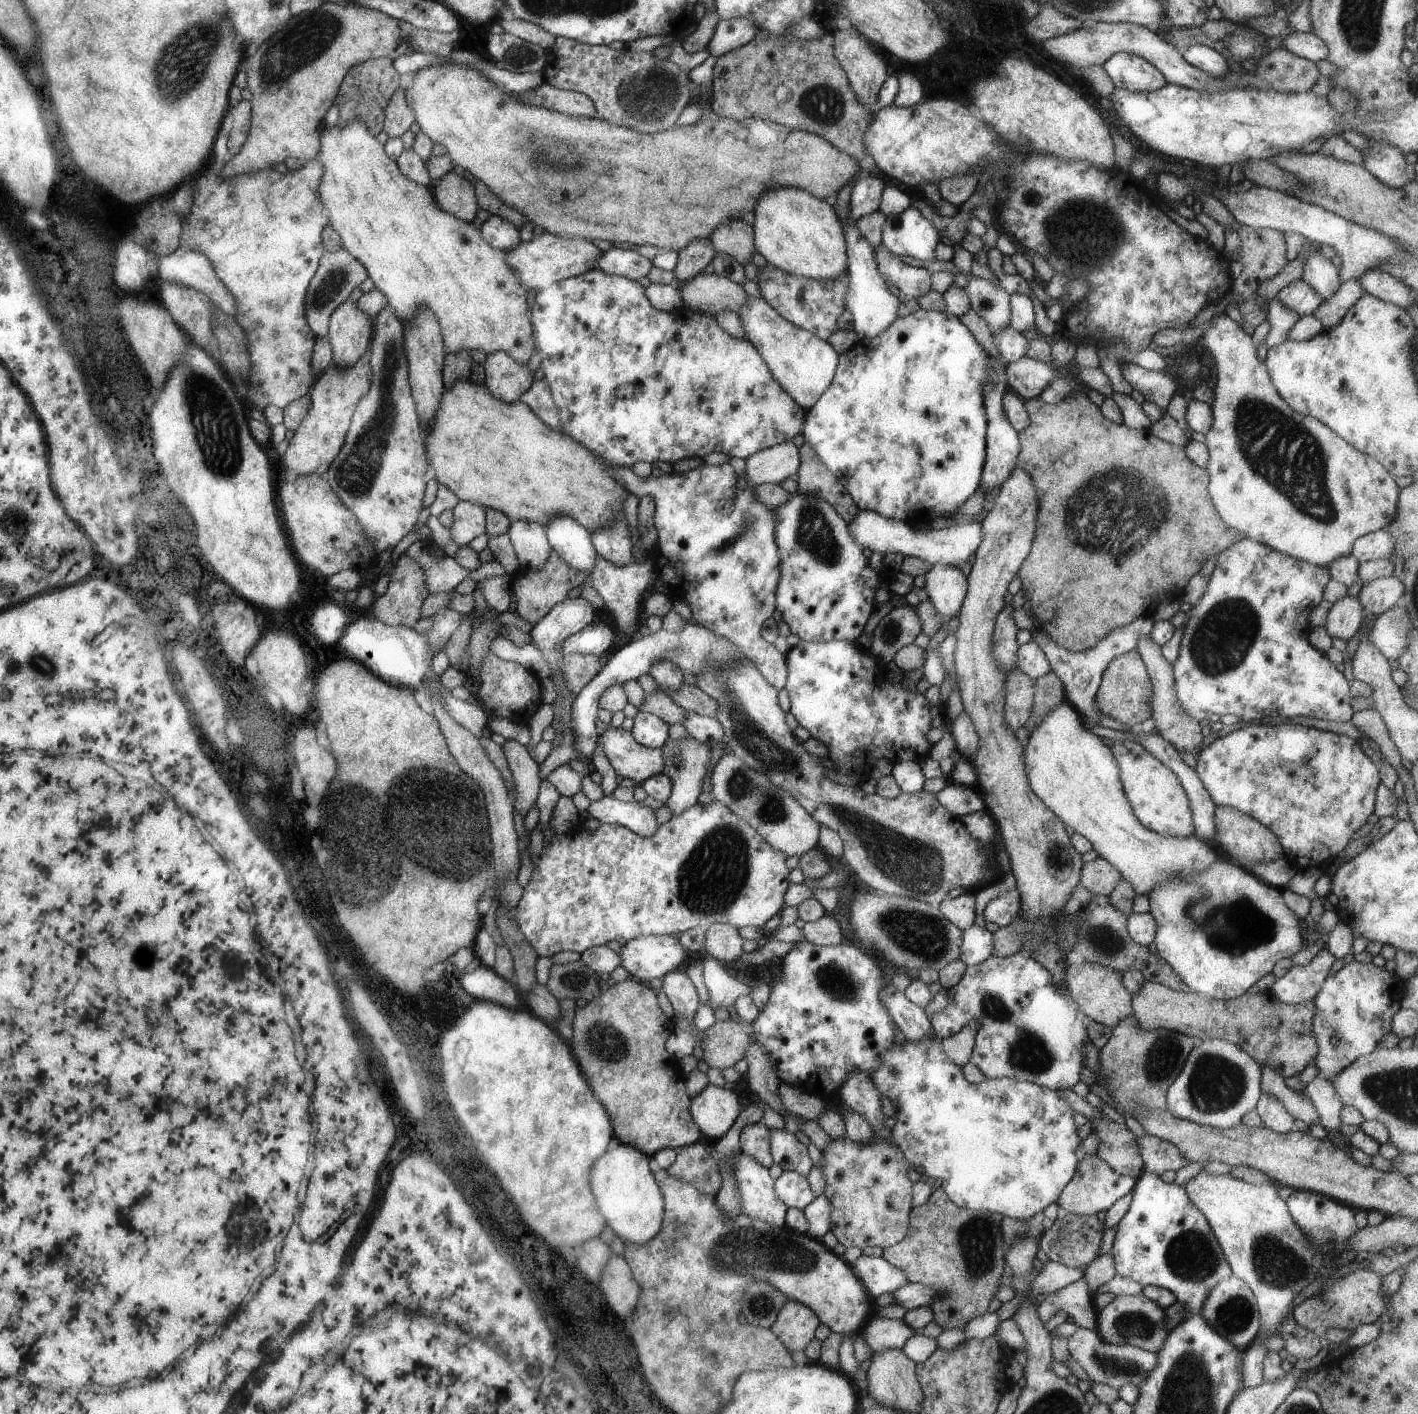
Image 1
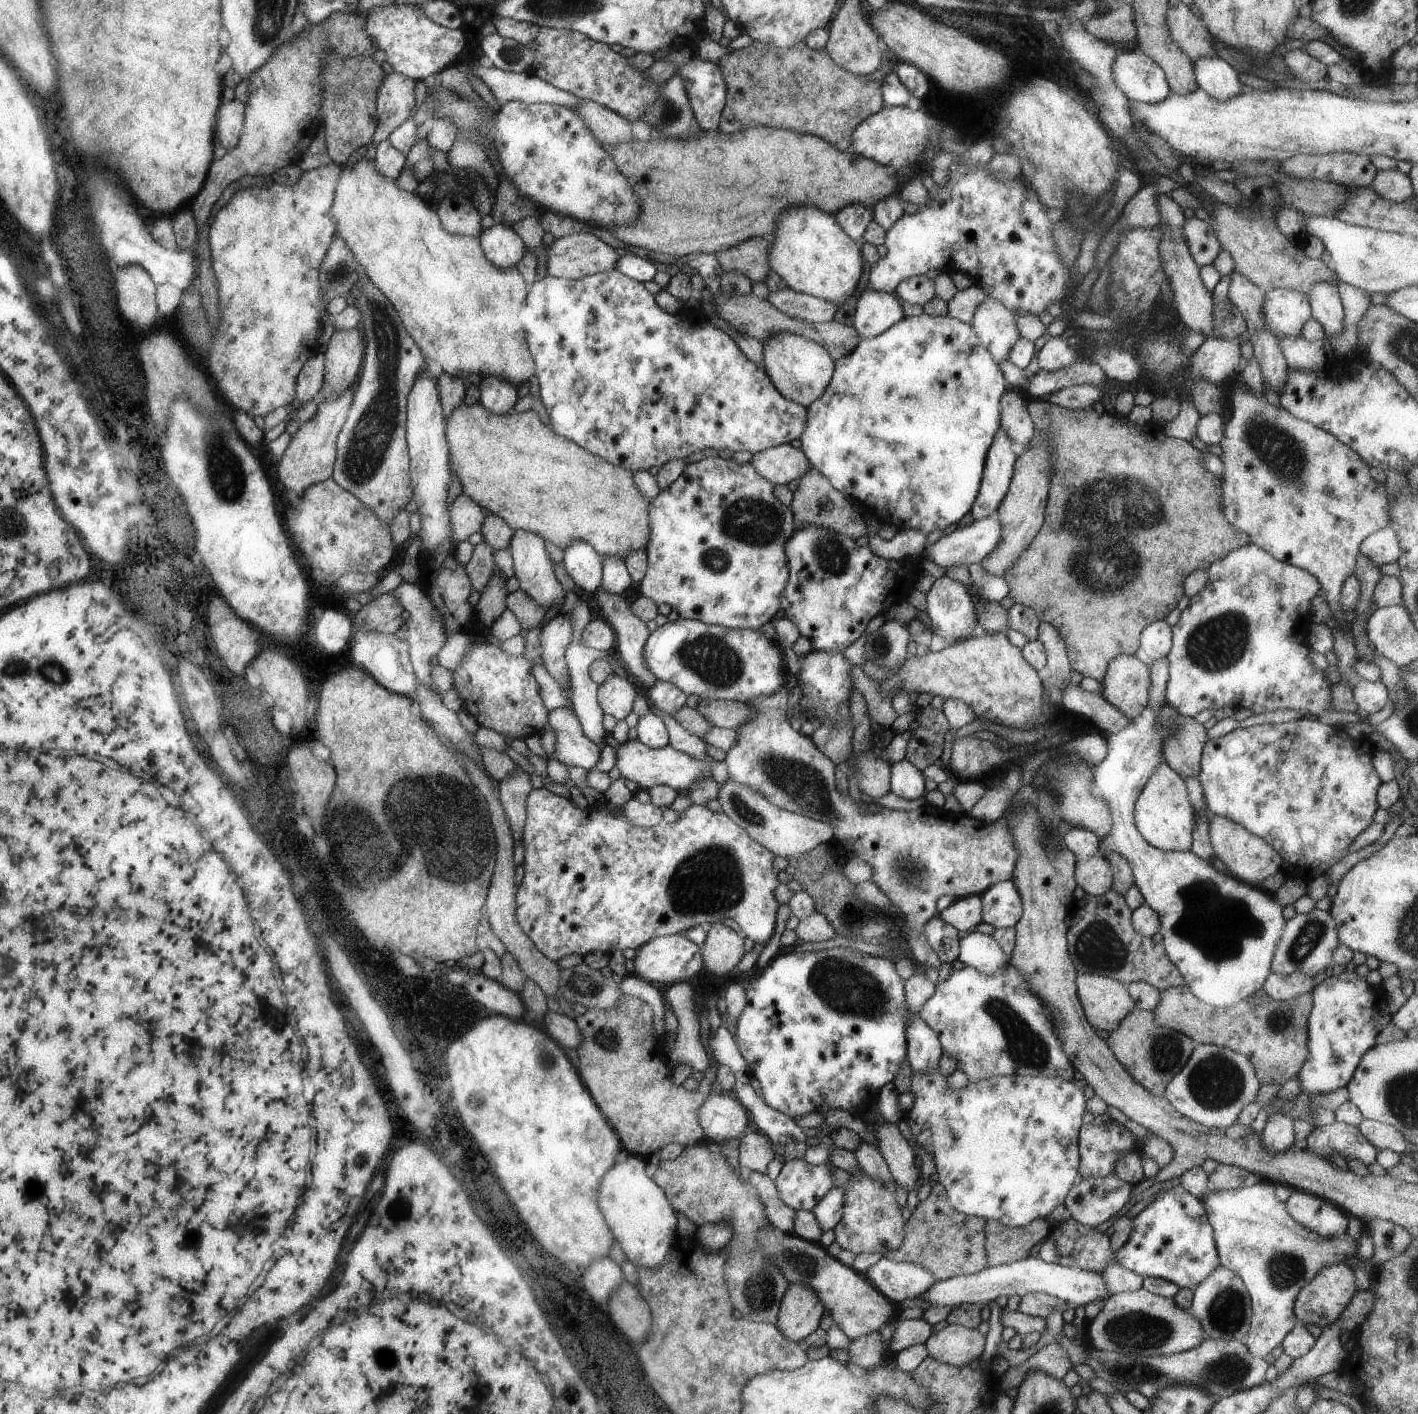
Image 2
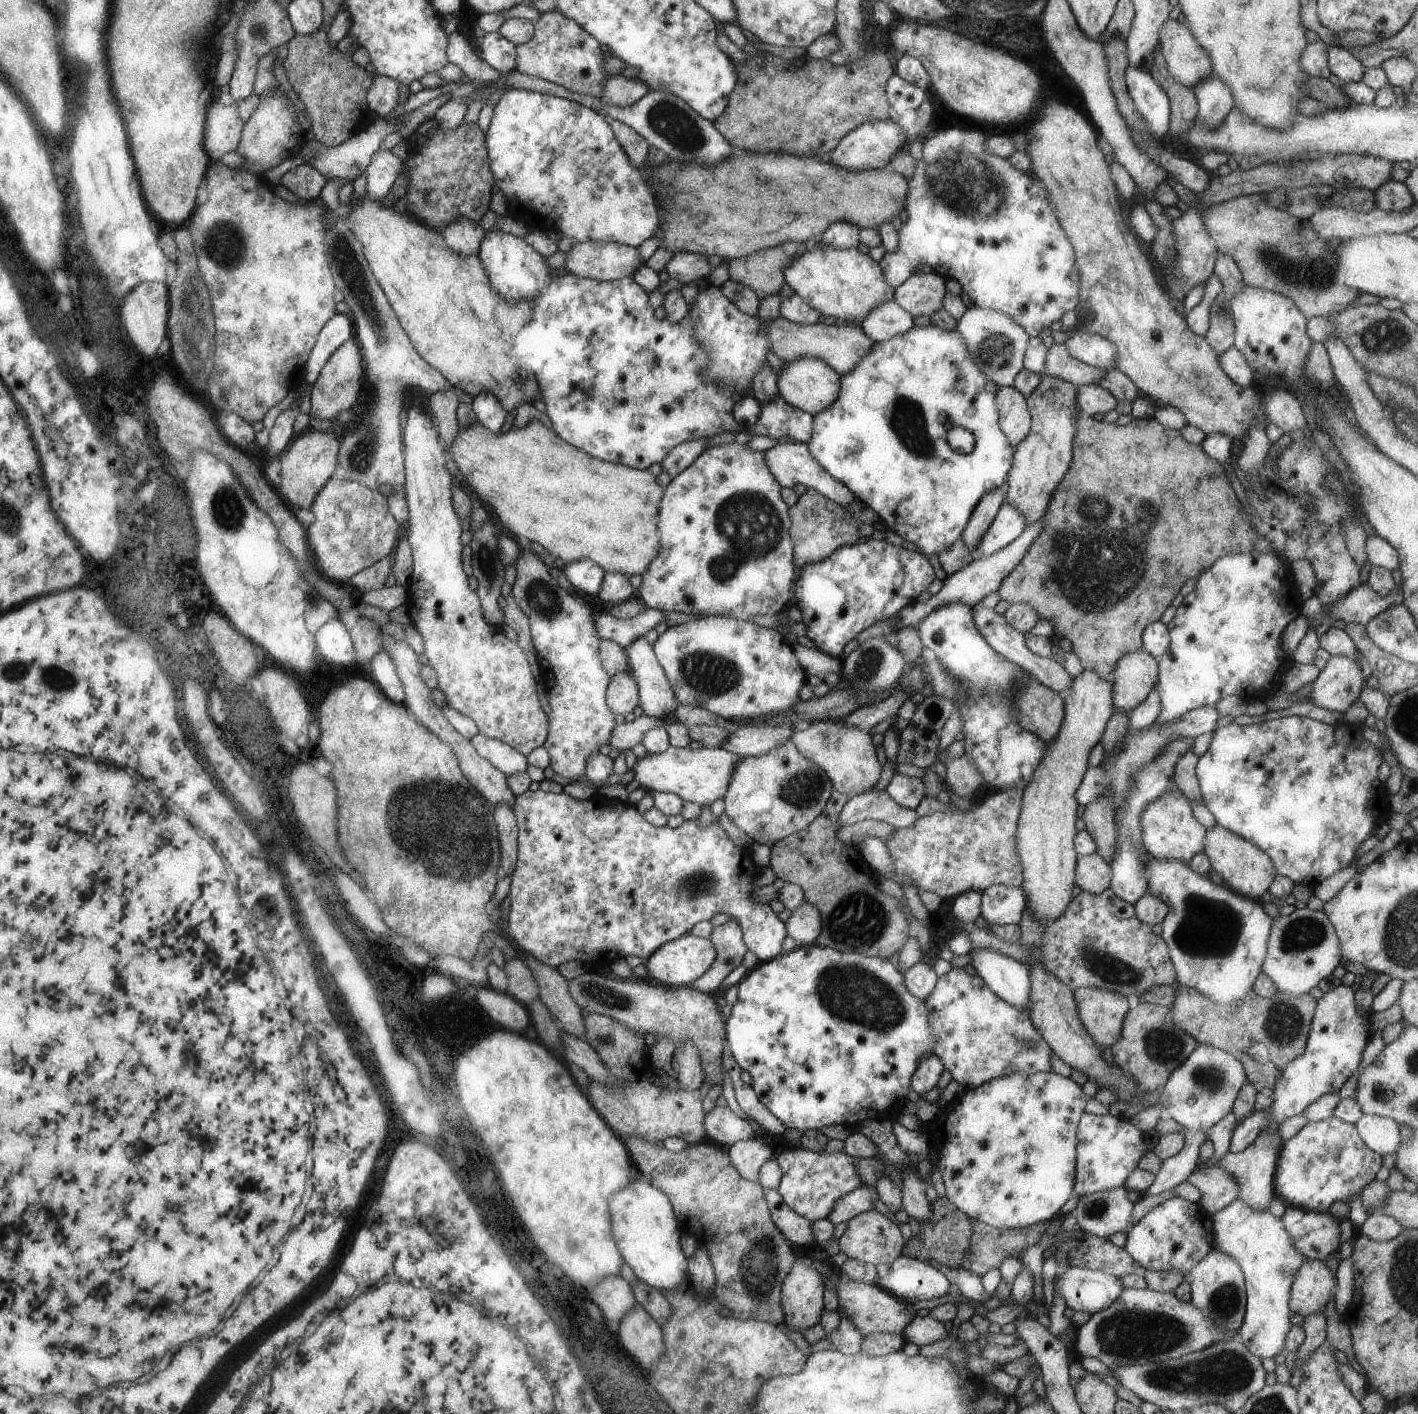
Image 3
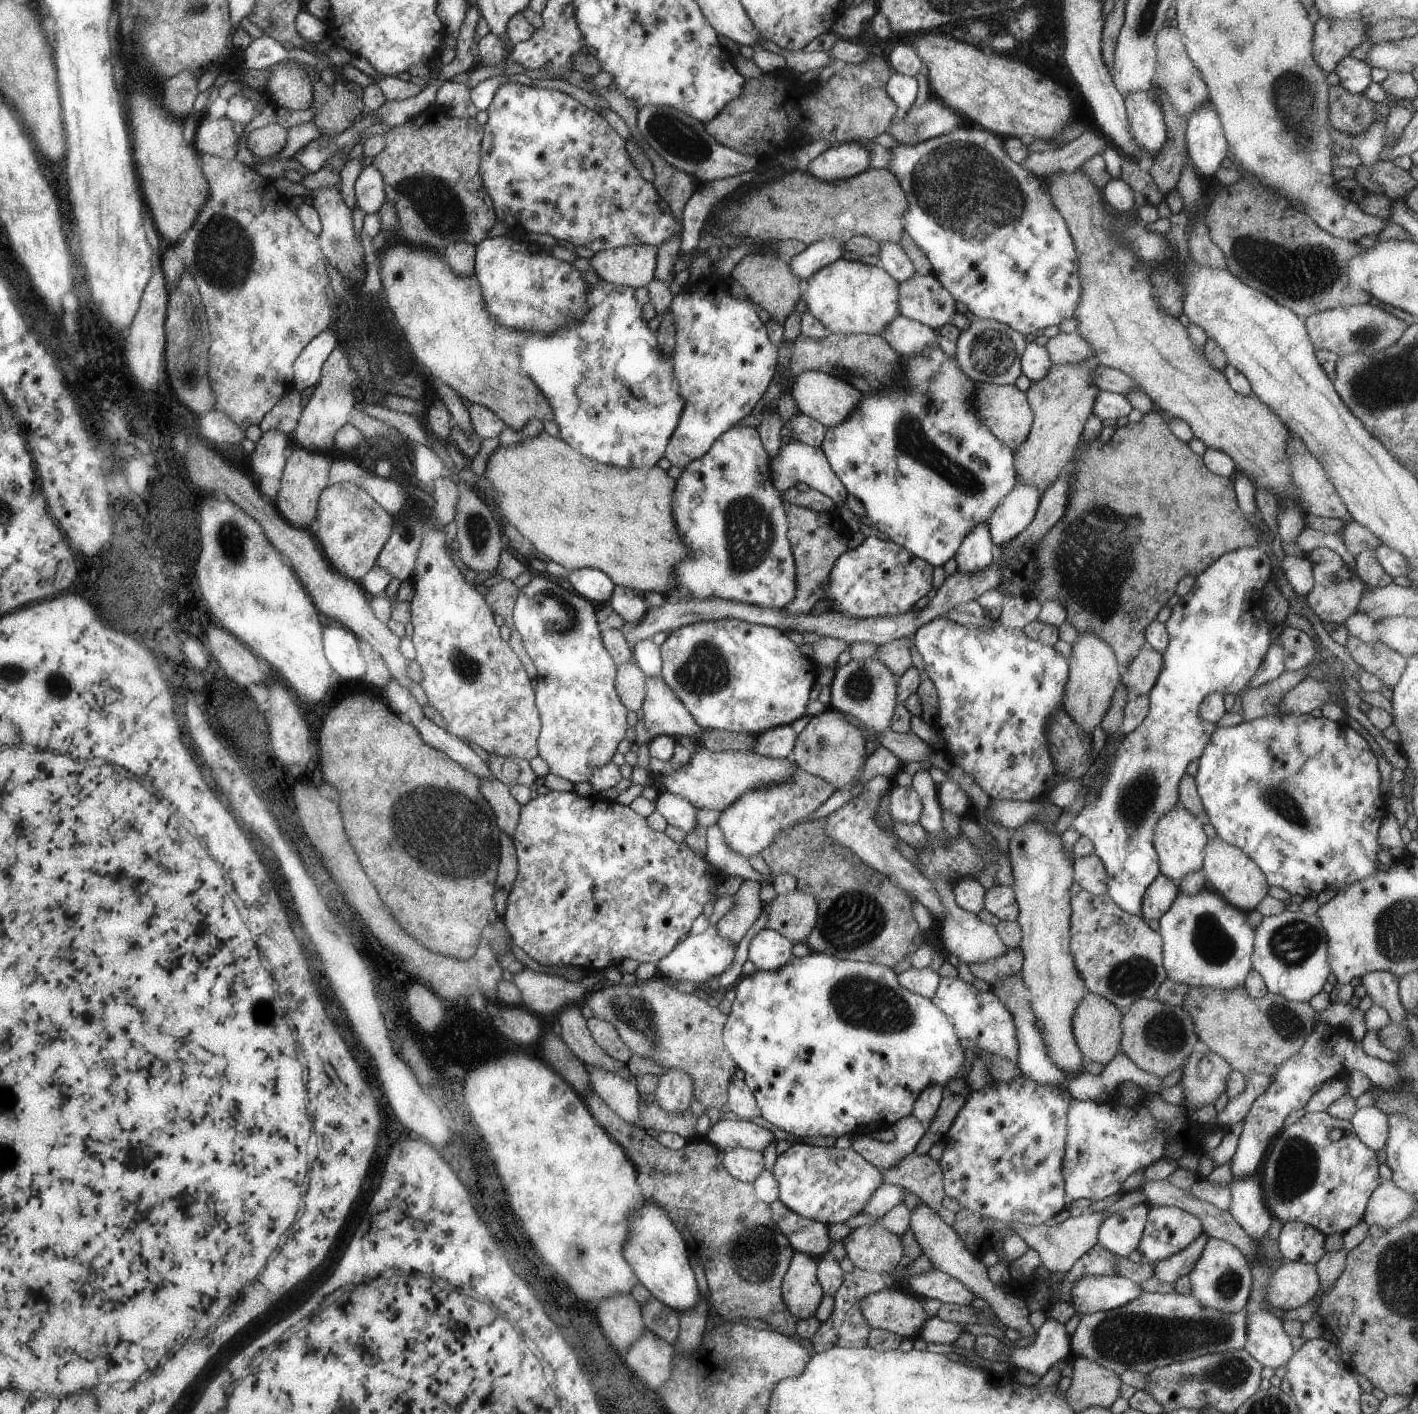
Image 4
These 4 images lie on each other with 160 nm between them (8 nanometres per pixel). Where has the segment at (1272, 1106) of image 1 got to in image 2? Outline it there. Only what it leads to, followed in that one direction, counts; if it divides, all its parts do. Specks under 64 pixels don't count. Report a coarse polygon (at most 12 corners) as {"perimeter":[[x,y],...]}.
{"perimeter":[[1270,1113],[1261,1130],[1263,1143],[1283,1153],[1295,1141],[1294,1119]]}

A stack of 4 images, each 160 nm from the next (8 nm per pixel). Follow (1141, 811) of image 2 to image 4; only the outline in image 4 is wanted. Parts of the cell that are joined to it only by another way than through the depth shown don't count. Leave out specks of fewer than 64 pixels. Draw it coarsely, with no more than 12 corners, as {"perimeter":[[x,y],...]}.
{"perimeter":[[1179,805],[1154,826],[1160,872],[1203,870],[1208,836]]}

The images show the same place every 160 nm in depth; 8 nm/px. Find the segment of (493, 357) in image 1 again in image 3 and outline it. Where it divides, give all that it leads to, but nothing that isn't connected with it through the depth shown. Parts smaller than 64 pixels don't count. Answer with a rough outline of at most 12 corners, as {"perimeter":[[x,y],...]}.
{"perimeter":[[481,392],[471,404],[477,422],[492,434],[508,410],[495,394]]}

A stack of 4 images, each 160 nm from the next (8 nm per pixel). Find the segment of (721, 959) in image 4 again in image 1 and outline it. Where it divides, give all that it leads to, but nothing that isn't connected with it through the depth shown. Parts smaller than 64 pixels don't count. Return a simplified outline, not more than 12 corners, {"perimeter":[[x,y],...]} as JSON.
{"perimeter":[[675,935],[634,937],[620,967],[645,984],[688,964]]}

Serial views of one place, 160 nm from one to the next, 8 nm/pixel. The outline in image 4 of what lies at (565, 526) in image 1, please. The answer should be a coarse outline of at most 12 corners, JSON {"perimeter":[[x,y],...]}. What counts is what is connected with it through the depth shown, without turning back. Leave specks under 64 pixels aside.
{"perimeter":[[600,570],[569,573],[576,594],[596,606],[609,604],[614,582]]}

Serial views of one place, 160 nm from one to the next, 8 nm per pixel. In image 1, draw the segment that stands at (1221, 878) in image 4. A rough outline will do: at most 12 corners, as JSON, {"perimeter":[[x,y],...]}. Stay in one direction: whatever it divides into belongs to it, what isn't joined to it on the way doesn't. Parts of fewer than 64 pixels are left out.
{"perimeter":[[1217,806],[1218,846],[1244,866],[1285,856],[1252,815]]}

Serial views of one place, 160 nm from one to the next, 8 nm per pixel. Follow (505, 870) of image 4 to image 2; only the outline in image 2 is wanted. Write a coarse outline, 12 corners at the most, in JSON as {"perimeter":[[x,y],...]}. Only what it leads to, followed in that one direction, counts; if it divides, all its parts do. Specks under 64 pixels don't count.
{"perimeter":[[517,766],[499,782],[516,844],[528,818],[531,775]]}

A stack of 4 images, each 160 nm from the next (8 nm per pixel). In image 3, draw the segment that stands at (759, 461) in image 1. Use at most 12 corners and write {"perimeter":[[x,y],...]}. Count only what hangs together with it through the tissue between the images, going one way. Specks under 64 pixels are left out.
{"perimeter":[[782,441],[766,450],[781,487],[804,484],[843,507],[856,501],[806,443]]}

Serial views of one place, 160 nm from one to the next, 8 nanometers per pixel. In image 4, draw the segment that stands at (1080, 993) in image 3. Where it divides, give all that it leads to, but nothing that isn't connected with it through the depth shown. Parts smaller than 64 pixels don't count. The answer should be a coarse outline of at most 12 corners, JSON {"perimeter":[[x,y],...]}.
{"perimeter":[[1089,992],[1074,1012],[1085,1061],[1106,1066],[1123,1036],[1118,1007]]}

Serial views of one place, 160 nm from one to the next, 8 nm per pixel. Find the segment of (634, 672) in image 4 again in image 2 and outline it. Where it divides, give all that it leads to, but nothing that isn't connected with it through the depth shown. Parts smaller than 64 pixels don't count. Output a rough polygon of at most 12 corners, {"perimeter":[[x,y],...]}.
{"perimeter":[[614,673],[596,688],[600,708],[618,720],[640,690]]}

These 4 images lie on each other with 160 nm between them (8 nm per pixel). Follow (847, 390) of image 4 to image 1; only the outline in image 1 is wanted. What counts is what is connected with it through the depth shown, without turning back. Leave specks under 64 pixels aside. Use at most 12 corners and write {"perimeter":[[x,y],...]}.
{"perimeter":[[763,297],[739,310],[745,338],[780,386],[811,409],[840,358]]}

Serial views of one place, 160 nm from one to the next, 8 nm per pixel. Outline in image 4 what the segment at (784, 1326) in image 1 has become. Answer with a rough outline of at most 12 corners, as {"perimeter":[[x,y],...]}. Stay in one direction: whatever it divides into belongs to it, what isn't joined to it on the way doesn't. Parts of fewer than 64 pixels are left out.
{"perimeter":[[795,1251],[783,1278],[787,1309],[812,1318],[825,1294],[811,1255]]}

